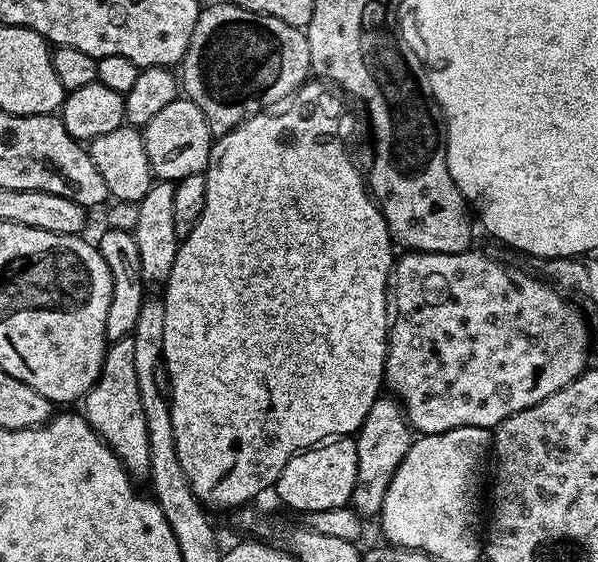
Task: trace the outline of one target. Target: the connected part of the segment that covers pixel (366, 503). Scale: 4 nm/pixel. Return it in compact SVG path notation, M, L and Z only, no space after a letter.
M381 396L369 408L369 416L361 424L359 433L354 435L357 448L357 480L351 493L350 505L357 513L364 516L378 515L381 504L385 500L385 492L389 488L389 480L393 480L393 472L405 460L405 452L409 452L413 441L413 431L407 421L403 407L394 397Z

